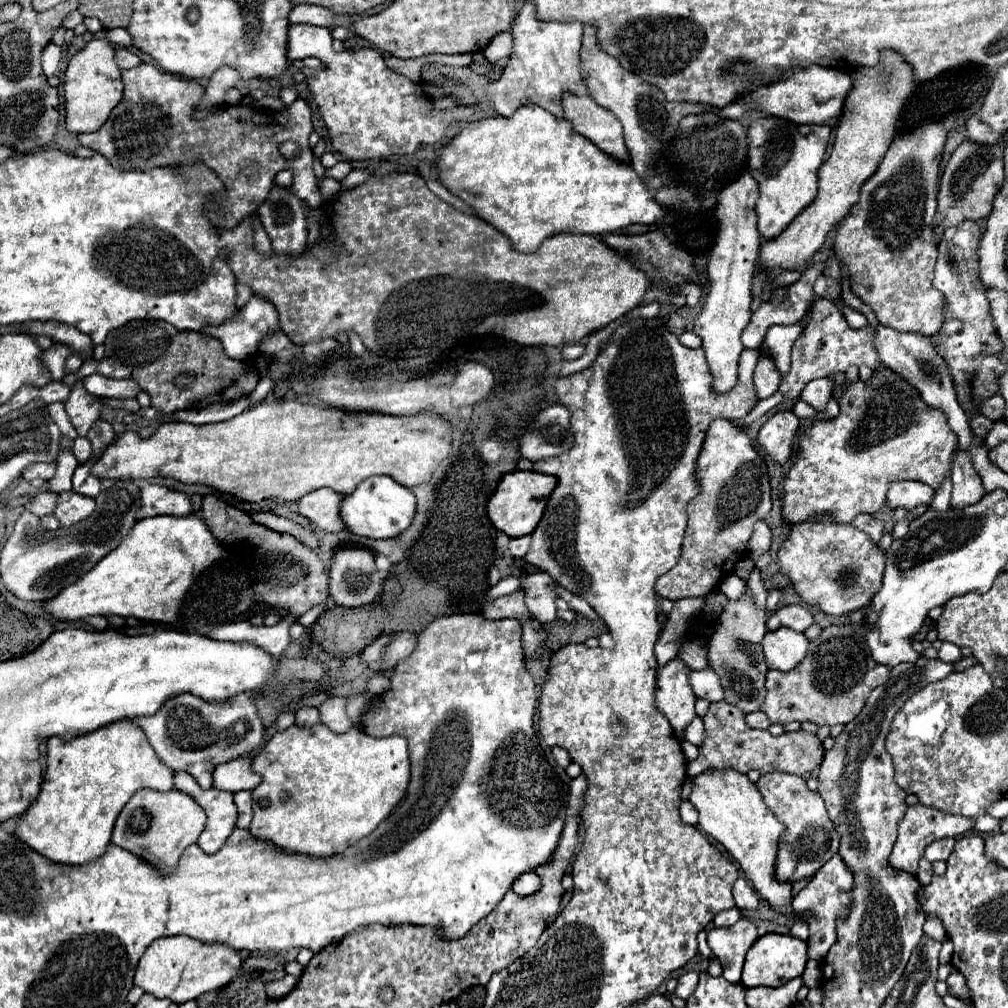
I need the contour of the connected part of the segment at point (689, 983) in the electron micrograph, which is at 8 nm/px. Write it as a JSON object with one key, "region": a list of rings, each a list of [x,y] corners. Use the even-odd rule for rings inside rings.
{"region":[[[688,971],[688,973],[684,973],[684,975],[678,979],[678,987],[676,987],[674,995],[680,997],[680,999],[688,999],[688,997],[694,993],[696,985],[698,985],[698,975],[700,975],[698,971]]]}

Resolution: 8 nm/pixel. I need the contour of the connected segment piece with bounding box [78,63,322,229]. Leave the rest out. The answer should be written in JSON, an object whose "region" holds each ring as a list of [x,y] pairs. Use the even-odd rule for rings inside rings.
{"region":[[[142,63],[132,69],[124,69],[124,103],[118,103],[108,121],[96,133],[78,135],[84,147],[100,151],[114,167],[128,171],[148,171],[158,165],[178,165],[190,161],[204,161],[226,185],[226,199],[210,211],[224,215],[210,215],[212,223],[220,229],[234,229],[242,219],[260,207],[268,195],[274,175],[282,169],[290,169],[294,175],[294,193],[310,207],[322,203],[318,181],[312,171],[312,151],[308,137],[314,131],[312,111],[296,99],[282,111],[256,111],[246,105],[222,105],[212,109],[204,119],[198,119],[198,105],[204,97],[204,87],[198,81],[184,81],[176,75],[162,71],[156,65]],[[292,141],[298,145],[298,153],[286,159],[280,153],[280,145]]]}

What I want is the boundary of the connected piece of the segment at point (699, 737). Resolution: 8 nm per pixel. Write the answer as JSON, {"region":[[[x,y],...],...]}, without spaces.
{"region":[[[696,717],[694,723],[690,725],[688,733],[686,733],[686,741],[700,747],[704,743],[704,737],[706,737],[706,729],[704,729],[704,723],[702,723],[702,717]]]}

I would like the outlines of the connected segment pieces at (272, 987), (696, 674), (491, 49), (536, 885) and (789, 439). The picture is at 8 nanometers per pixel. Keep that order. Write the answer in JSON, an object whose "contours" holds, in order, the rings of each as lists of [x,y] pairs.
{"contours":[[[[287,975],[284,979],[266,983],[266,993],[270,999],[284,998],[297,984],[298,979],[292,975]]],[[[712,669],[690,671],[690,685],[720,685],[720,679]]],[[[498,33],[488,43],[488,47],[482,53],[484,53],[484,57],[488,61],[498,61],[502,57],[508,57],[510,55],[510,49],[512,49],[512,35],[510,33]]],[[[524,873],[524,877],[518,877],[512,885],[512,891],[526,897],[526,895],[534,895],[540,891],[540,877],[536,873]]],[[[778,411],[774,413],[768,423],[760,429],[756,443],[766,451],[766,455],[776,465],[786,465],[792,455],[794,437],[798,435],[800,421],[792,411]]]]}

